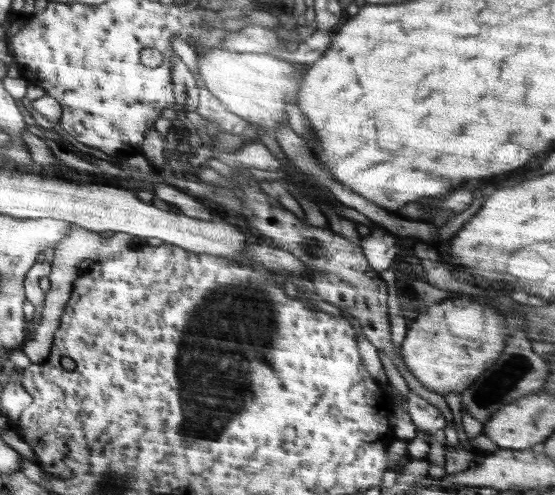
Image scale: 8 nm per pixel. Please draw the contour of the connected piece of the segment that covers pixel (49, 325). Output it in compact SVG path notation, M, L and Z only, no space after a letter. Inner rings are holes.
M78 224L72 226L72 232L68 234L68 237L50 253L50 262L52 264L49 275L50 291L46 294L42 324L37 329L35 337L26 342L23 347L25 353L32 358L32 361L38 364L50 358L56 334L60 330L60 326L62 326L62 318L67 314L74 283L78 279L79 269L84 260L93 259L96 262L113 260L120 254L135 247L134 237L136 237L135 234L117 232L112 238L105 238L102 233L90 231Z

